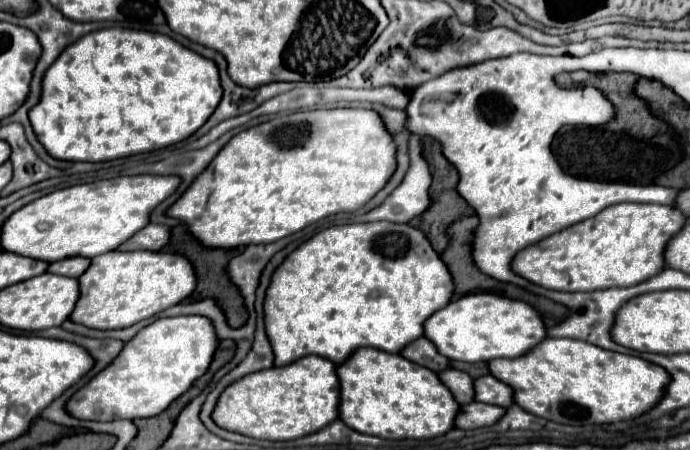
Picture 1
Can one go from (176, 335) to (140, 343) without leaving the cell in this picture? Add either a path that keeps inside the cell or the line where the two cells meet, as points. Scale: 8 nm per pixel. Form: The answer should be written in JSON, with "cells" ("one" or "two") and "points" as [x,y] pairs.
{"cells":"one","points":[[151,347]]}

